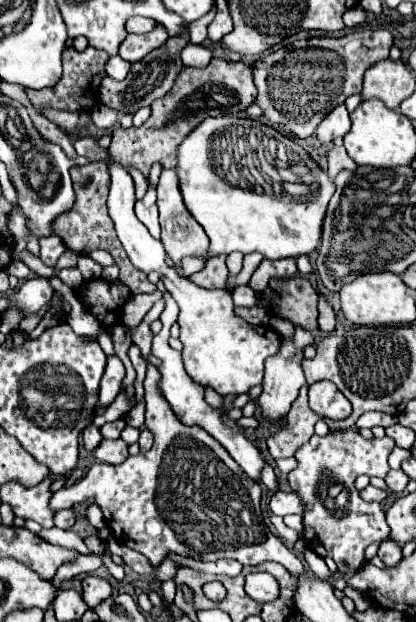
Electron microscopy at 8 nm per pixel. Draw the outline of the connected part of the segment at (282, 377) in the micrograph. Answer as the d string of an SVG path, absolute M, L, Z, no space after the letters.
M296 328L296 334L292 340L282 340L282 350L266 360L266 368L264 368L264 378L262 378L262 394L258 398L258 406L262 410L262 416L272 422L278 424L290 410L292 402L298 396L298 390L306 384L302 368L300 368L300 360L302 360L302 348L314 342L314 334L306 332L302 328Z

